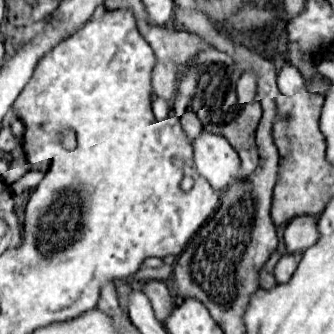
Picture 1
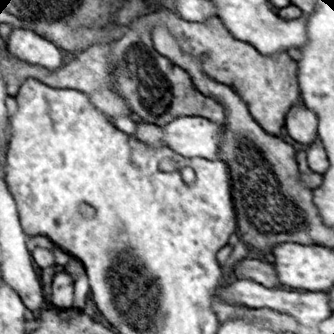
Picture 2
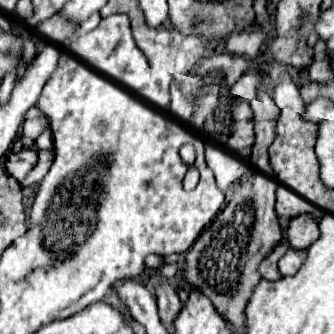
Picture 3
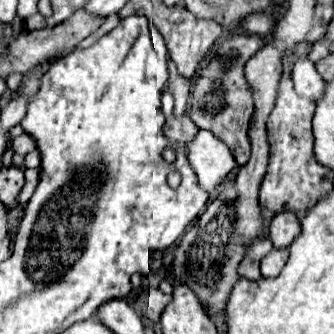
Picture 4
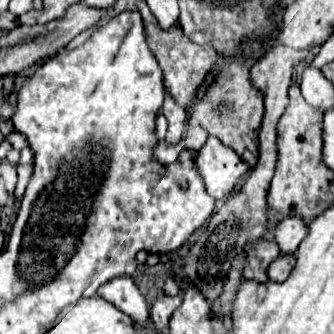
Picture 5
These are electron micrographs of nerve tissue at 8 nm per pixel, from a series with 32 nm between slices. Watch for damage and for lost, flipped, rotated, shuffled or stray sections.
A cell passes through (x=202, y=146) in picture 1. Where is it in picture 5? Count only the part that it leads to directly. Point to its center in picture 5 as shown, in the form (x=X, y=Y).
(x=221, y=169)

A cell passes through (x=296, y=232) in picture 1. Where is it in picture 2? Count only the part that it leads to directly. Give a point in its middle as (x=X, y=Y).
(x=302, y=124)

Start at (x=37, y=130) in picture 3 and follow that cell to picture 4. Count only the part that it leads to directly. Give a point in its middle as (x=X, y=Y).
(x=24, y=145)

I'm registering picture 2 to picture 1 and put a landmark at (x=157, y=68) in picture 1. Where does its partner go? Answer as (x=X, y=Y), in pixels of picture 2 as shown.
(x=91, y=98)

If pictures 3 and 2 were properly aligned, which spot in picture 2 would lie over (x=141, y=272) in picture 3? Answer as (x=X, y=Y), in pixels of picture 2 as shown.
(x=223, y=272)

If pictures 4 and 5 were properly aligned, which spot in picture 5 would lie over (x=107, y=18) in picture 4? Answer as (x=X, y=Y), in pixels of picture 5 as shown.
(x=100, y=14)

